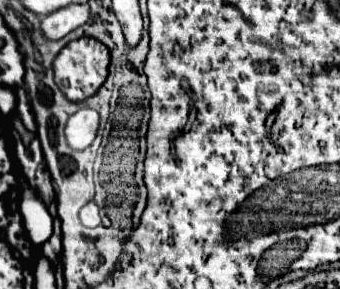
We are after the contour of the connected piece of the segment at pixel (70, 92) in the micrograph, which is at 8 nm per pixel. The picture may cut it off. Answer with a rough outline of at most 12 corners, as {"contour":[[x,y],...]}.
{"contour":[[88,36],[54,60],[54,82],[70,102],[104,84],[110,52]]}

